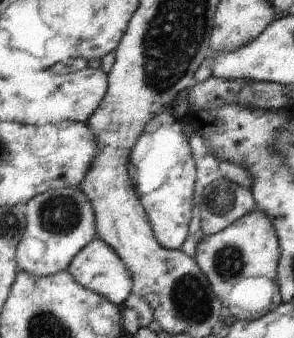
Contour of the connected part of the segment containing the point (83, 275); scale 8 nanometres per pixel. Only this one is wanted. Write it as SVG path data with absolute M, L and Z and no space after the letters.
M94 238L83 247L70 262L67 269L70 275L82 286L98 295L103 295L119 307L123 307L126 299L132 293L132 277L126 265L122 263L118 254L105 241Z

